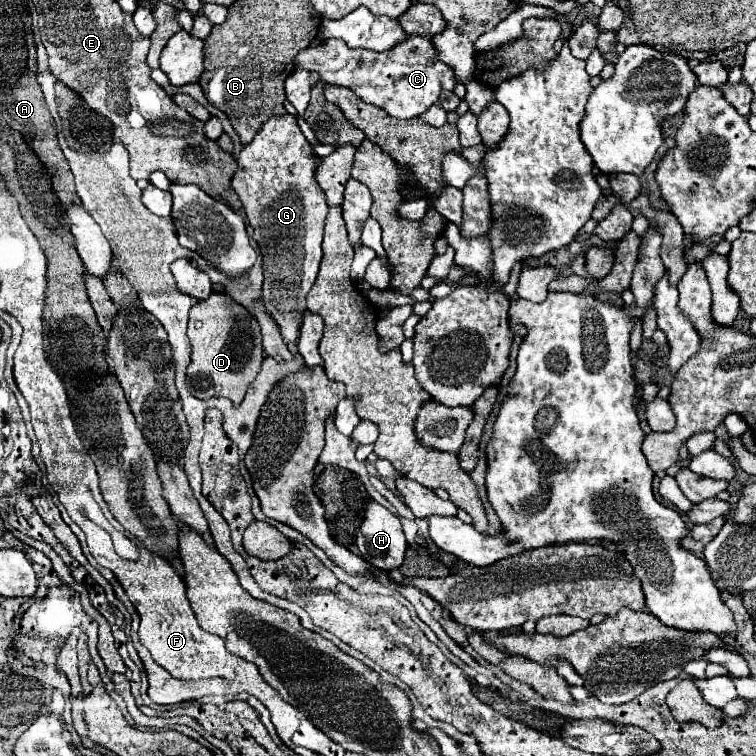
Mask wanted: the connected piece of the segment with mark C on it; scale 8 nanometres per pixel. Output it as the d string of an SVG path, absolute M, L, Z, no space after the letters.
M409 36L403 44L387 52L351 50L343 40L323 40L319 46L309 46L295 56L295 66L303 70L315 70L327 84L351 88L363 102L383 108L393 118L413 118L423 114L437 102L441 90L453 90L453 70L439 62L431 38Z

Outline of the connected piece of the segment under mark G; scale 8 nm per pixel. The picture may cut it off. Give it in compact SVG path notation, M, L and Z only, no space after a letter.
M283 114L283 116L271 116L255 134L253 142L245 144L239 160L237 160L237 172L231 180L231 188L237 192L239 200L243 202L243 210L247 214L249 224L253 226L253 238L257 240L261 254L263 254L263 302L273 316L273 320L279 324L281 334L289 346L295 346L299 338L299 324L301 324L301 312L305 312L305 296L311 290L315 276L319 272L321 262L321 242L323 242L323 228L325 228L325 216L329 206L325 206L325 192L321 192L321 186L317 184L317 164L321 162L321 156L313 152L313 146L303 136L297 116Z

